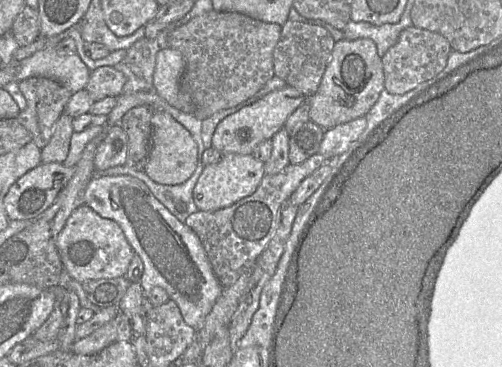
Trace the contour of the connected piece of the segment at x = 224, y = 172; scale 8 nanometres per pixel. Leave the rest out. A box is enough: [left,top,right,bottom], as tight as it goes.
[193,154,264,211]

